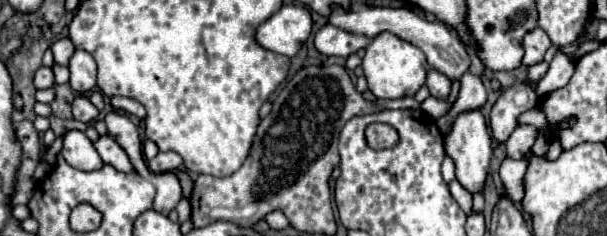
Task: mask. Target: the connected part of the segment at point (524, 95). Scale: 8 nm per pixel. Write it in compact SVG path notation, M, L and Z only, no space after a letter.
M520 82L504 92L500 92L496 104L490 112L490 128L498 142L506 142L508 136L518 126L518 116L526 110L532 110L538 104L538 96L530 84Z

